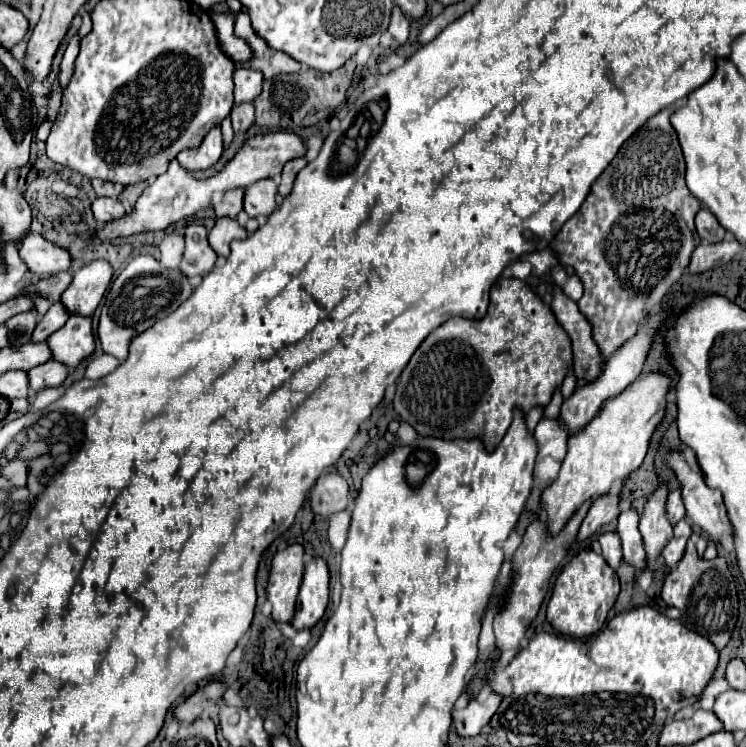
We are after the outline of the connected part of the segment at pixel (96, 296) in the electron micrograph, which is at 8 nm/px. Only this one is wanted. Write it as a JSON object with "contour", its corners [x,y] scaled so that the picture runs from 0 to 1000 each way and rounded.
{"contour":[[[126,348],[110,356],[99,367],[97,380],[83,391],[83,410],[91,415],[91,420],[123,423],[145,386],[147,372],[150,356],[142,348]]]}

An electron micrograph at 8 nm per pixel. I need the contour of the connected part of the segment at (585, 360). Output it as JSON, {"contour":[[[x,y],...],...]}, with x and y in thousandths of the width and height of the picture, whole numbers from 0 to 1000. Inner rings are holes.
{"contour":[[[751,386],[743,388],[740,415],[745,428],[761,444],[769,469],[769,501],[775,509],[786,509],[786,514],[796,511],[810,493],[810,477],[794,452],[791,431],[777,420],[775,407],[753,394]]]}

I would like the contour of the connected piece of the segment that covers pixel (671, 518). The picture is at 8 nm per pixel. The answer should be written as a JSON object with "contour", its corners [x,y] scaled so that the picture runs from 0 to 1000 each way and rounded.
{"contour":[[[903,656],[903,659],[895,661],[893,691],[895,691],[895,699],[901,704],[906,704],[906,699],[912,699],[920,691],[920,683],[917,683],[917,675],[914,675],[914,667],[912,667],[912,656]]]}

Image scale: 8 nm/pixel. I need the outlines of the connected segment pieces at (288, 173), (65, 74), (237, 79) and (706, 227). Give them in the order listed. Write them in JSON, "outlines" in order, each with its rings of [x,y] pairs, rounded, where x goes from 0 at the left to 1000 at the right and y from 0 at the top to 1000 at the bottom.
{"outlines":[[[[394,212],[394,214],[389,214],[383,222],[381,222],[381,228],[378,228],[378,244],[375,244],[375,249],[373,249],[373,260],[375,262],[386,262],[389,260],[389,254],[391,254],[391,246],[394,246],[394,238],[397,238],[397,233],[405,228],[410,222],[410,212]]],[[[99,46],[88,62],[88,70],[86,70],[86,78],[80,86],[80,115],[88,115],[88,110],[94,107],[97,88],[99,88],[99,80],[105,75],[105,62],[107,62],[107,48]]],[[[316,94],[314,96],[314,139],[338,137],[351,120],[351,99],[340,94]]],[[[941,278],[933,286],[933,308],[944,324],[965,324],[973,319],[973,308],[962,300],[960,289],[949,278]]]]}

